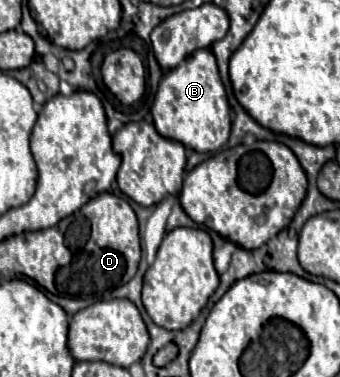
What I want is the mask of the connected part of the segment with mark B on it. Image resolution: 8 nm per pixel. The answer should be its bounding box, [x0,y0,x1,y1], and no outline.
[152,50,230,152]

